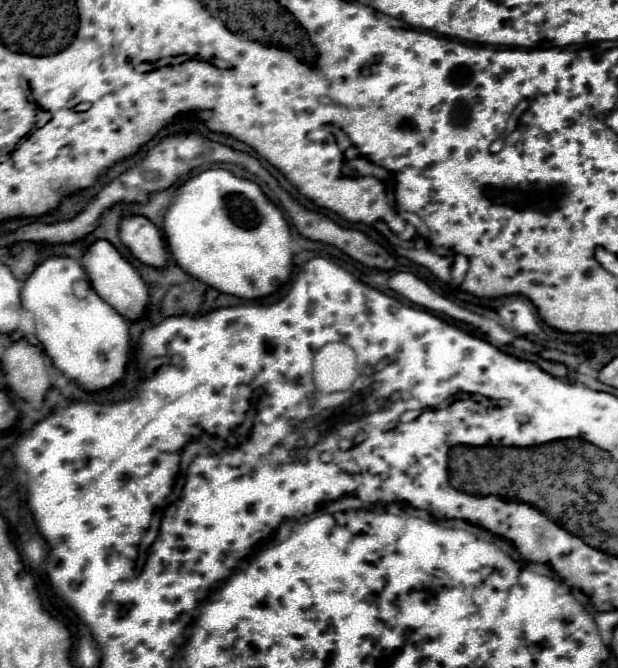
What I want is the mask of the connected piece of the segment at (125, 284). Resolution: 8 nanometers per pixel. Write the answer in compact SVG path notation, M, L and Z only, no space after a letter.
M98 240L90 246L90 250L84 254L82 258L90 284L94 286L94 290L98 292L98 296L108 302L114 310L118 310L118 314L122 314L128 322L136 322L146 314L146 306L148 306L148 288L144 284L144 280L140 278L140 274L134 270L132 264L128 264L120 252L106 240Z

